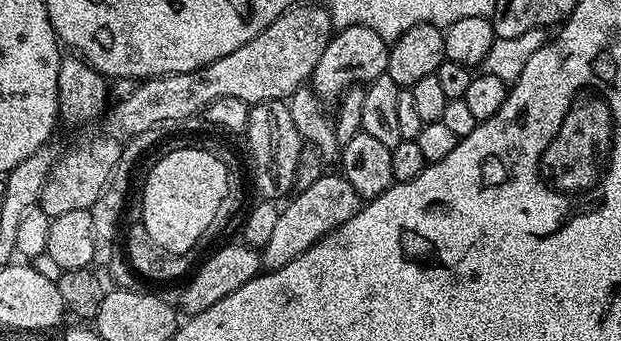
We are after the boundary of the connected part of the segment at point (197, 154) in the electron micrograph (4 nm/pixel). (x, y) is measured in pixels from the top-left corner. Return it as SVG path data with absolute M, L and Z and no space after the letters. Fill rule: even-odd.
M177 148L159 157L145 176L140 227L147 230L155 246L180 256L192 253L201 235L212 226L228 188L229 168L215 153L205 148Z

